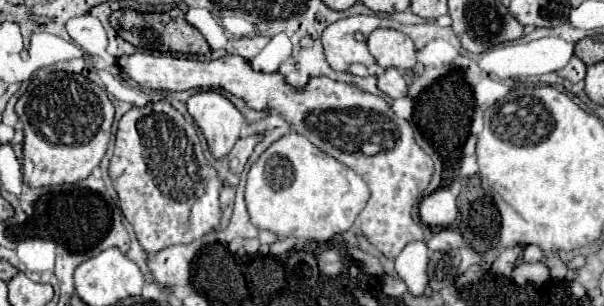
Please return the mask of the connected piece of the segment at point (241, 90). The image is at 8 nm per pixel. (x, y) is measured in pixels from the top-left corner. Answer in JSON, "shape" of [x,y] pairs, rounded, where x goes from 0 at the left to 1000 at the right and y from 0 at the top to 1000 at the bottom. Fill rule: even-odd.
{"shape":[[[228,163],[225,176],[209,183],[209,203],[199,229],[205,248],[219,255],[235,288],[248,288],[248,294],[301,301],[301,294],[315,294],[315,288],[368,288],[387,314],[404,320],[407,340],[421,359],[457,353],[483,405],[483,425],[490,425],[493,438],[517,458],[517,471],[523,471],[530,490],[543,497],[550,516],[579,542],[613,608],[616,641],[613,641],[606,680],[596,693],[596,752],[609,778],[609,791],[616,791],[636,837],[656,843],[675,791],[702,784],[699,739],[689,732],[682,712],[682,680],[712,595],[712,575],[719,556],[715,516],[685,464],[682,412],[669,386],[659,386],[646,359],[646,346],[639,340],[636,320],[619,314],[619,307],[606,307],[583,275],[556,268],[540,248],[517,255],[503,301],[487,301],[480,281],[470,275],[464,242],[430,242],[430,235],[417,229],[417,216],[397,183],[371,183],[371,190],[358,190],[358,196],[318,196],[318,190],[305,190],[305,183],[285,183],[275,170],[262,176],[262,170]]]}

